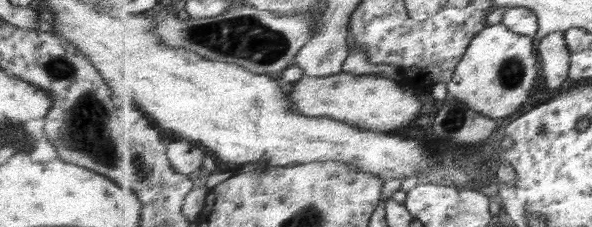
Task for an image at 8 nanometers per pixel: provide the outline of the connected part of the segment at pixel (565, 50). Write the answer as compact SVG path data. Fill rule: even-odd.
M557 30L548 34L540 45L545 83L552 90L552 94L558 94L570 78L572 53L568 46L567 31Z

